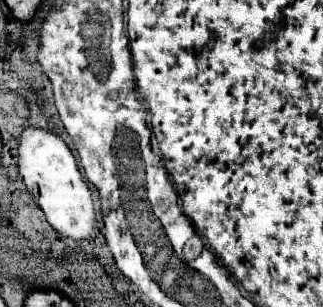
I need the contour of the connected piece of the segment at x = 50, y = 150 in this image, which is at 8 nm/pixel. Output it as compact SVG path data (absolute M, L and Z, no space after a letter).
M25 129L17 147L17 167L29 194L47 215L49 225L75 241L87 239L95 227L91 189L85 185L71 149L61 137L45 129Z

